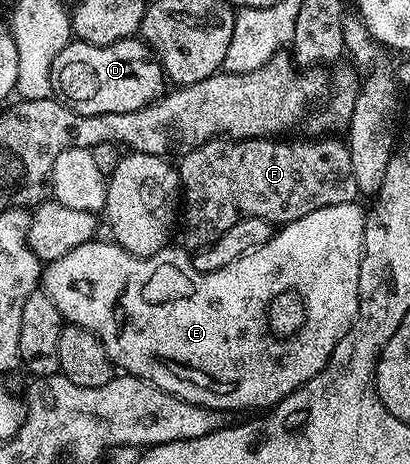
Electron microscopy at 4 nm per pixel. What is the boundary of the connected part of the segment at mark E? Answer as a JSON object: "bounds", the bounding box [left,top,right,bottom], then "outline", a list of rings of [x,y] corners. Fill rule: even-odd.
{"bounds":[41,201,367,412],"outline":[[[354,201],[349,204],[333,204],[329,208],[317,208],[317,212],[309,212],[297,220],[280,225],[262,246],[248,250],[246,254],[233,260],[233,264],[208,274],[197,272],[197,268],[193,268],[191,263],[192,255],[183,250],[166,248],[147,258],[138,258],[114,241],[92,240],[81,244],[81,248],[73,248],[73,252],[65,252],[65,256],[46,263],[41,270],[41,290],[49,296],[49,300],[53,300],[53,304],[57,304],[70,325],[92,330],[102,340],[105,352],[109,352],[112,363],[122,373],[144,378],[146,382],[153,383],[181,400],[208,406],[211,410],[232,412],[231,410],[243,410],[248,406],[251,412],[255,412],[260,408],[270,408],[327,367],[333,348],[337,348],[337,344],[347,335],[353,320],[359,315],[359,273],[367,227],[367,214],[359,205],[358,201]]]}

